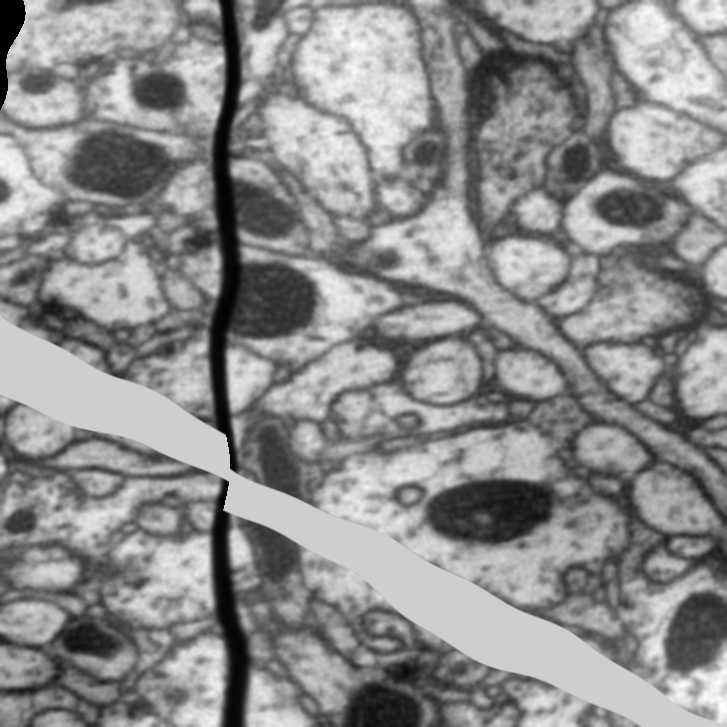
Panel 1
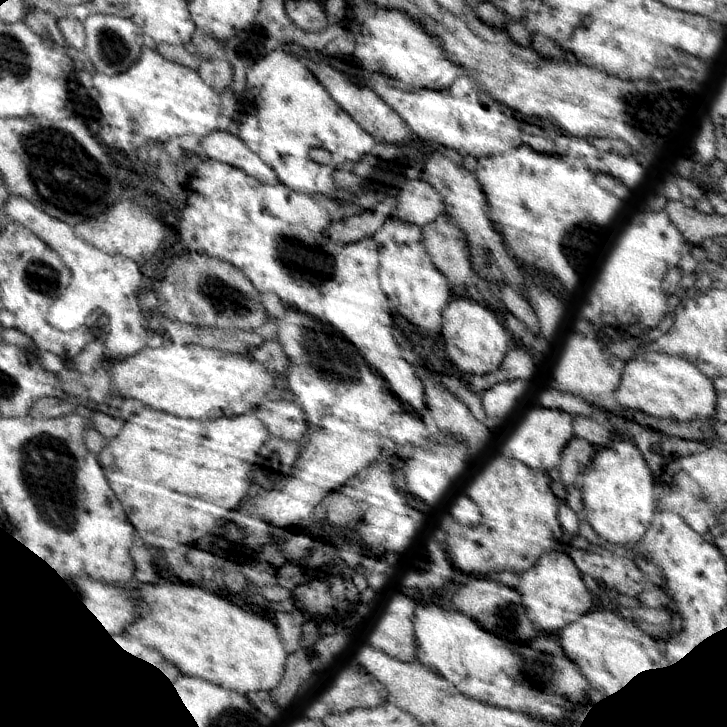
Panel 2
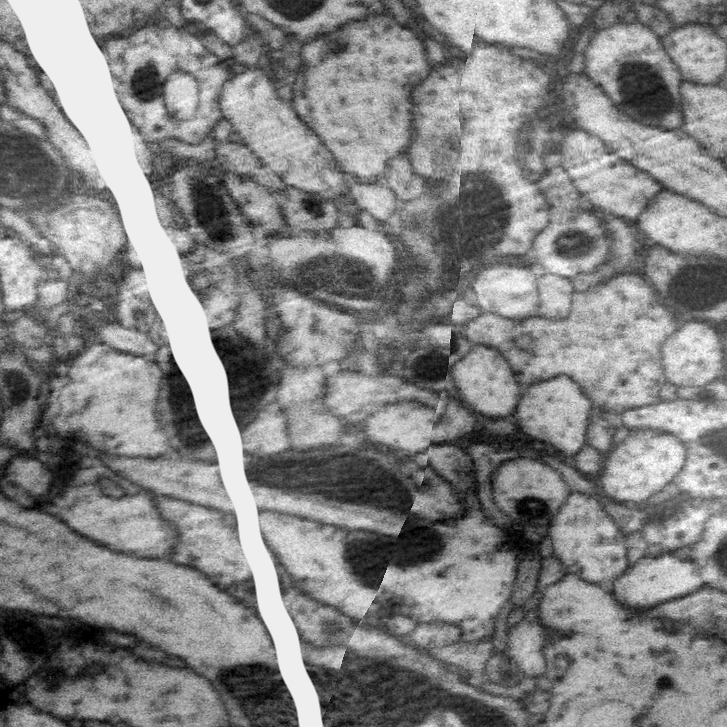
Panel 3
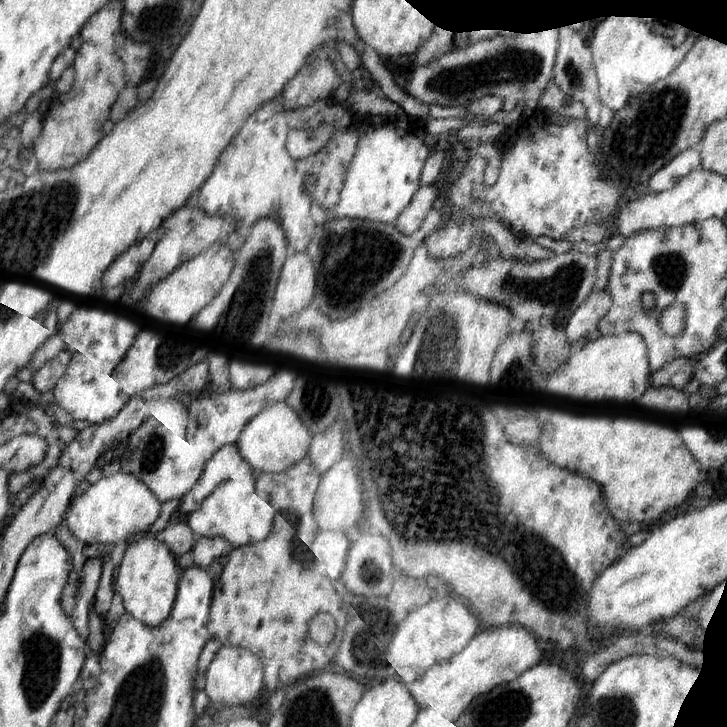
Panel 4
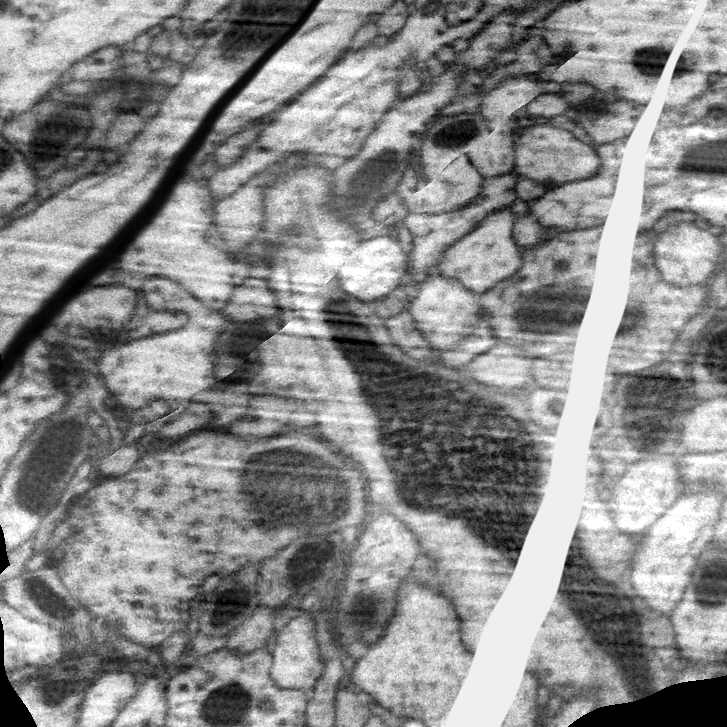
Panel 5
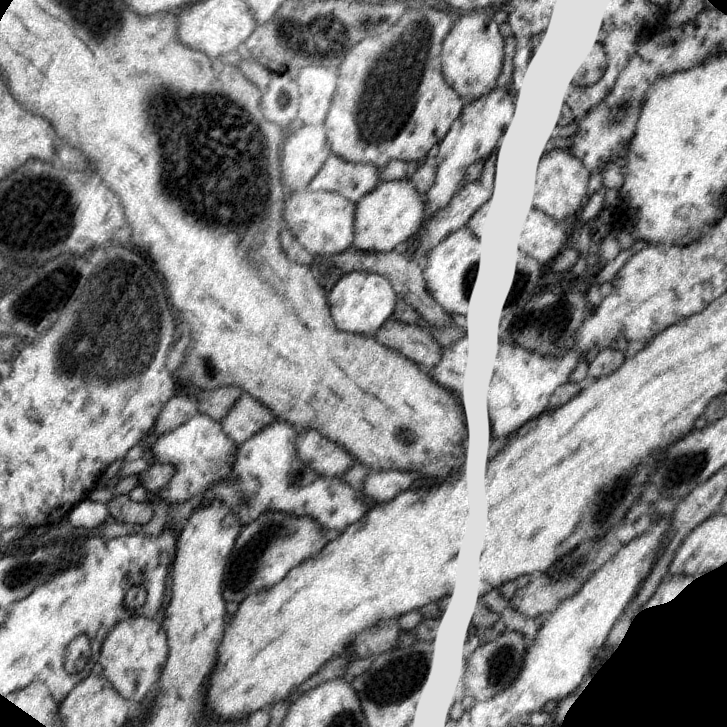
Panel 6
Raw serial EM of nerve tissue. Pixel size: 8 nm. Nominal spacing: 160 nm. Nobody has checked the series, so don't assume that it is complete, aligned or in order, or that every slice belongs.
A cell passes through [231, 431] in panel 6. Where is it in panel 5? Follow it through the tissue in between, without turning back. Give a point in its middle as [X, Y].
[253, 300]

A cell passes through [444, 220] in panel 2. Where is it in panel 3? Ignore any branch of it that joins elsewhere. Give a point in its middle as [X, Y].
[302, 390]

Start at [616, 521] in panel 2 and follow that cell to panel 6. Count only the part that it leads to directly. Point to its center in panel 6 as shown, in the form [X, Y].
[561, 184]

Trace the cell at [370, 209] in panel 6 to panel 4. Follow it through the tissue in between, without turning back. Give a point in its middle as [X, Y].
[242, 509]

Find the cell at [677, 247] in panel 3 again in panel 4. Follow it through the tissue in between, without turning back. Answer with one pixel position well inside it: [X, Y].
[382, 718]

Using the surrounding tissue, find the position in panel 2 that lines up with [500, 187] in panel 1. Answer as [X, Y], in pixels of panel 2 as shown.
[366, 508]

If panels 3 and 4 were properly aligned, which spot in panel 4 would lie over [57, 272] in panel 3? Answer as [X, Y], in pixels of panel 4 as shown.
[513, 145]

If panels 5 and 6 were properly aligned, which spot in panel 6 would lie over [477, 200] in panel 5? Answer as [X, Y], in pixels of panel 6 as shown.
[454, 221]

